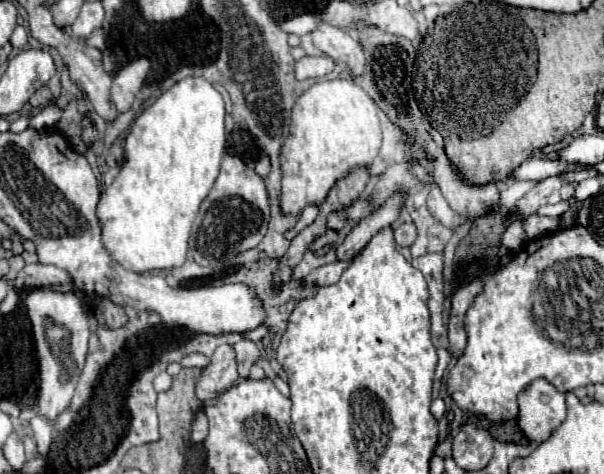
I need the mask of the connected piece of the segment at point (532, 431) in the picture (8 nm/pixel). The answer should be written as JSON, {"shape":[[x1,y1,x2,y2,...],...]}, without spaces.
{"shape":[[538,378,518,396,518,426,528,440,544,442,566,420,566,394]]}

